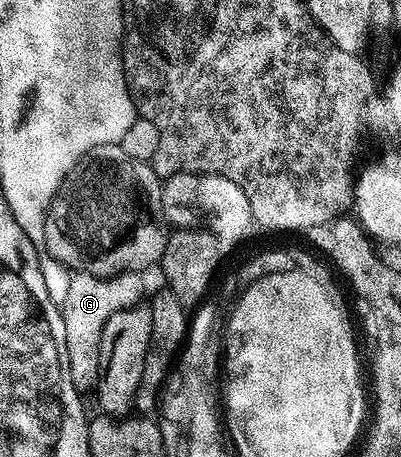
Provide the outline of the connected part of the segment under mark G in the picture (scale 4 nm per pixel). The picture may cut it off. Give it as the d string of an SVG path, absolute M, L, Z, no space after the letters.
M125 271L122 275L108 277L70 274L67 297L59 306L63 317L63 329L67 329L67 361L71 365L73 383L80 384L81 375L100 376L103 370L101 354L103 329L107 321L115 317L117 311L123 311L126 307L136 307L146 298L145 283L141 278L136 271Z

